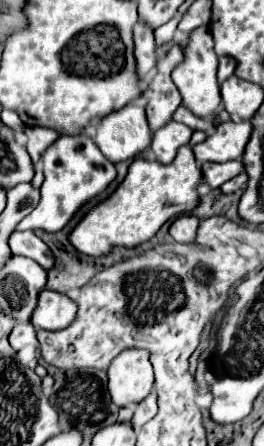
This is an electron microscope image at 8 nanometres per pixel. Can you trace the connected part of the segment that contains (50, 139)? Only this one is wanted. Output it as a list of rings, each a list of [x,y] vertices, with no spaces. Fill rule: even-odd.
[[[32,126],[32,128],[26,128],[26,136],[28,136],[26,148],[28,148],[28,152],[30,152],[32,164],[38,166],[42,154],[48,150],[48,146],[52,146],[62,134],[60,134],[58,130],[54,130],[54,128]]]

